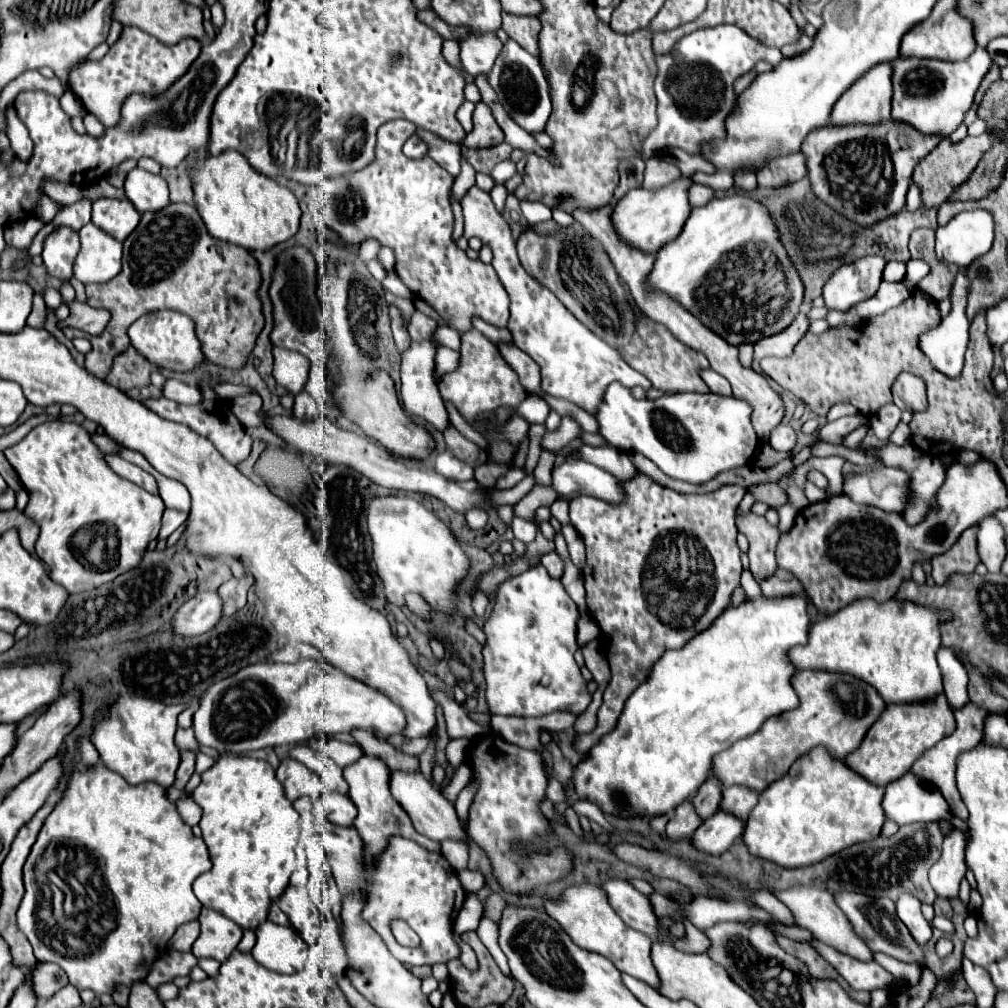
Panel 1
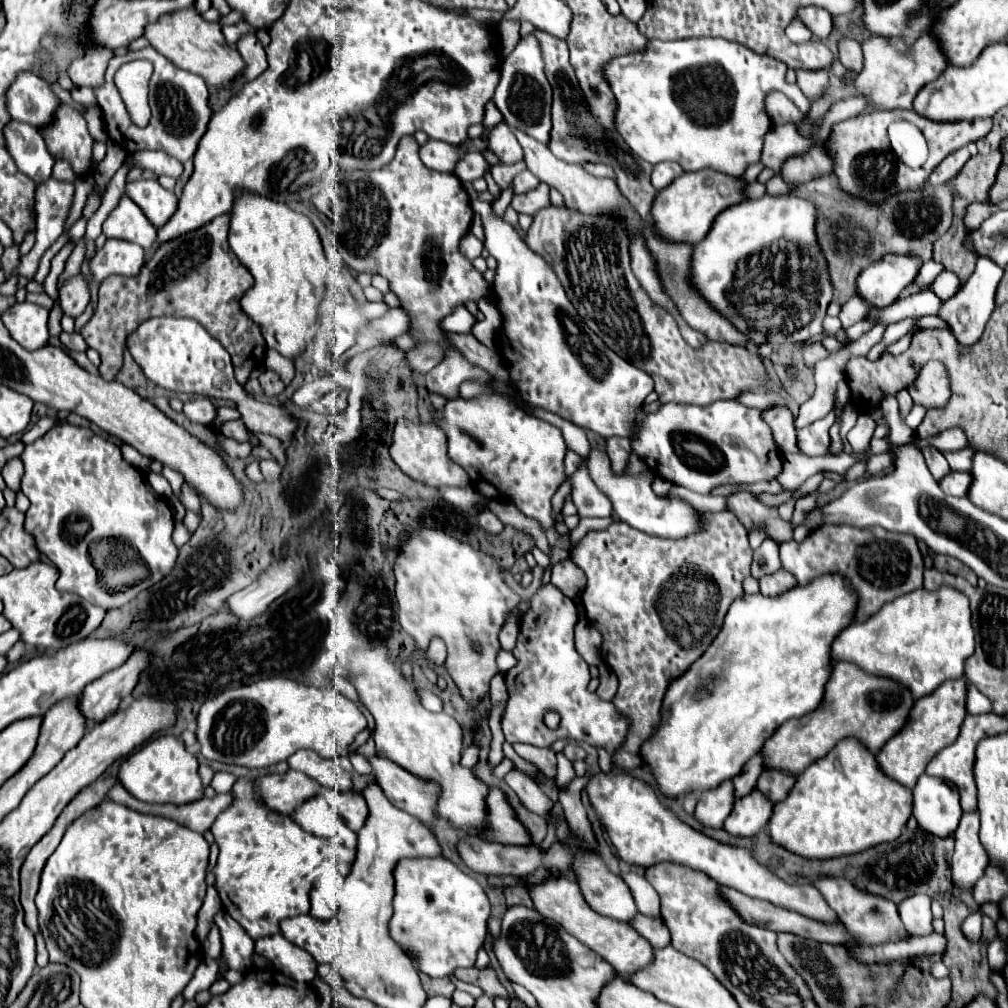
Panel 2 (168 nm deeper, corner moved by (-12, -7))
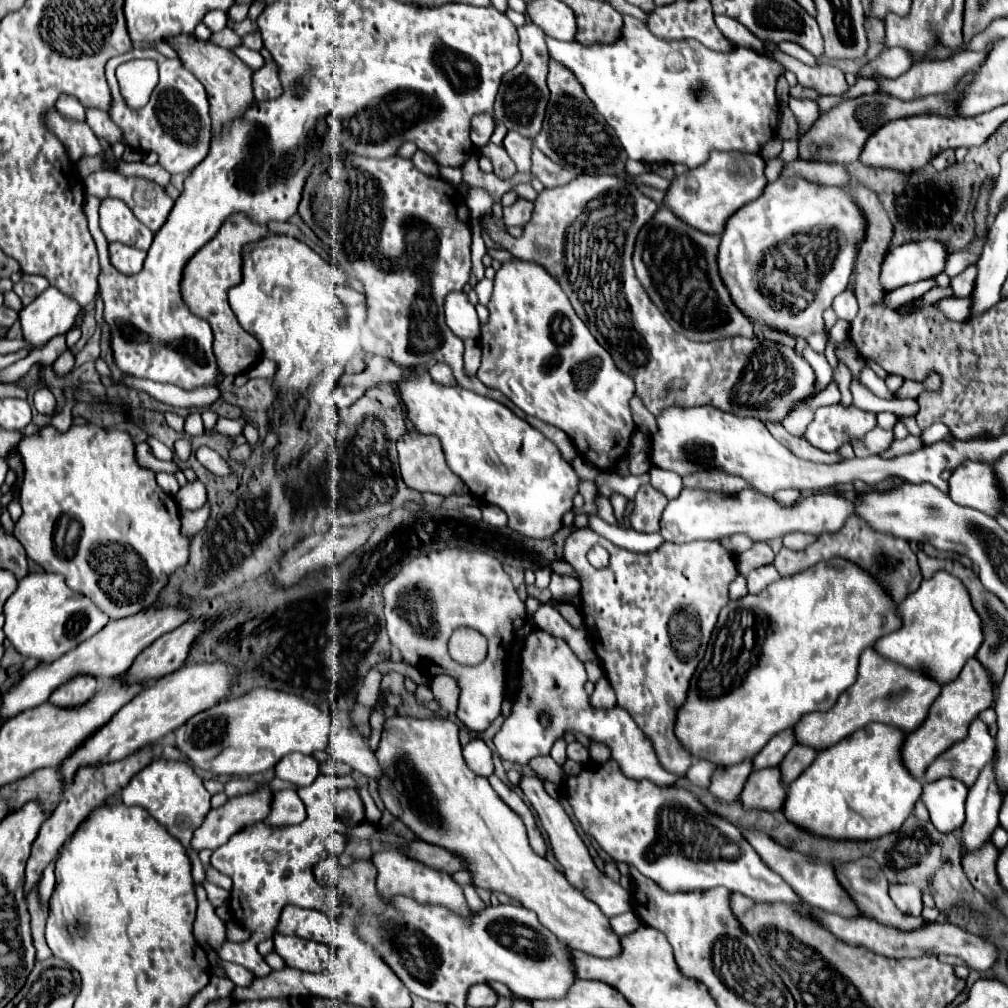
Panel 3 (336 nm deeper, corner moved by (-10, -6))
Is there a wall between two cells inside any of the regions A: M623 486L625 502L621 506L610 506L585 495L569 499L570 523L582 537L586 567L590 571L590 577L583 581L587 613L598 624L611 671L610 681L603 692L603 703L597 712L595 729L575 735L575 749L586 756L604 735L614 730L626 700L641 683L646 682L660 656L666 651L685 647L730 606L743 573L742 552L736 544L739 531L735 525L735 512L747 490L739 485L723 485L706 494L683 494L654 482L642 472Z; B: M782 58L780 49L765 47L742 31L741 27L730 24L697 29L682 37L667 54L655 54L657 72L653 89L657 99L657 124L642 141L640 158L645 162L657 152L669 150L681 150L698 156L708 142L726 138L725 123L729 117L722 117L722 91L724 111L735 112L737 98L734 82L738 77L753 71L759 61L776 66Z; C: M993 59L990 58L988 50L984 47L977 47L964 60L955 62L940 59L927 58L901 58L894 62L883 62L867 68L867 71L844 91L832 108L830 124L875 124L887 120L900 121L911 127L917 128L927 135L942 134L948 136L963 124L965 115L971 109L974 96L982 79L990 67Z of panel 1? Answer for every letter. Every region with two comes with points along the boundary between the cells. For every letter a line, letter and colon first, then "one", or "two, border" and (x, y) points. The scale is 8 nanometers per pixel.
A: one
B: one
C: two, border (893, 62), (892, 97), (890, 101), (891, 119)

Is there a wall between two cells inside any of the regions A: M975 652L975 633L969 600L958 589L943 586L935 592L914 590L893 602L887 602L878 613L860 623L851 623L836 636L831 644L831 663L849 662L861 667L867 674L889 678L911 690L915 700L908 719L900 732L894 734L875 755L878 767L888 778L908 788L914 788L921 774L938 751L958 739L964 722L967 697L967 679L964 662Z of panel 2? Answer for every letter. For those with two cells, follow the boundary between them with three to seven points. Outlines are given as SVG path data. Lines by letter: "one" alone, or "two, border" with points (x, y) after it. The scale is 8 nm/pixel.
A: two, border (963, 677), (946, 680), (932, 693), (928, 693), (915, 700)

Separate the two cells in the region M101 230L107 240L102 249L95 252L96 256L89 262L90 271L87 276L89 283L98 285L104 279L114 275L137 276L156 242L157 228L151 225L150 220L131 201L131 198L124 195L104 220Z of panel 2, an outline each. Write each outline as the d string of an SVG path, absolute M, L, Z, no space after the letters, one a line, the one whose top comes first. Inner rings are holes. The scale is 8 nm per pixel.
M122 196L102 225L106 239L127 240L142 246L150 254L157 238L157 228L142 213L131 198Z
M114 238L107 239L102 249L95 253L89 262L87 278L90 284L97 285L109 276L137 276L148 258L142 246Z

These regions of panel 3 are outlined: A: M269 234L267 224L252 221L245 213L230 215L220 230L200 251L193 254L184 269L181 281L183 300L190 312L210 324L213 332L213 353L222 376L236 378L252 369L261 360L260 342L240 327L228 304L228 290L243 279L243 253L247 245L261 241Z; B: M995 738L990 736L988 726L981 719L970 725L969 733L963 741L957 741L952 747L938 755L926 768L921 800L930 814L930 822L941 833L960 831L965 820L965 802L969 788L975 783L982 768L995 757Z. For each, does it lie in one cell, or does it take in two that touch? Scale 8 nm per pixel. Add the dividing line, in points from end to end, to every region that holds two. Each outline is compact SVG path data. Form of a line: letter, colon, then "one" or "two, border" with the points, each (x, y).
A: one
B: two, border (923, 783), (931, 782), (938, 777), (950, 776), (961, 780), (969, 787)

